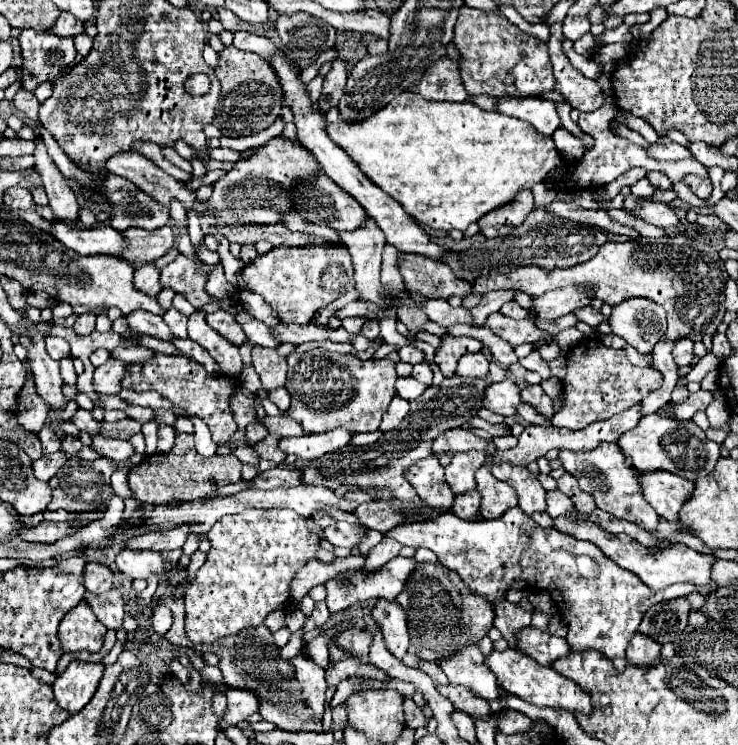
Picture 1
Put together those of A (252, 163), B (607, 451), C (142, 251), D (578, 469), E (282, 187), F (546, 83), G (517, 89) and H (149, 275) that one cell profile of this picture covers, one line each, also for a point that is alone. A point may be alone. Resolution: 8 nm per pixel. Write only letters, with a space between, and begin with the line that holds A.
A E
B D
C
F G
H

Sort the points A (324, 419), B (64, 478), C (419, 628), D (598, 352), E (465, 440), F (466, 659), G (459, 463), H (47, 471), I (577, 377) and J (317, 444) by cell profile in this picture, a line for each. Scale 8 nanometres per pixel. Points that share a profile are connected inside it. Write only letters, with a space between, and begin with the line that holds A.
A
B
C
D I
E
F
G
H
J

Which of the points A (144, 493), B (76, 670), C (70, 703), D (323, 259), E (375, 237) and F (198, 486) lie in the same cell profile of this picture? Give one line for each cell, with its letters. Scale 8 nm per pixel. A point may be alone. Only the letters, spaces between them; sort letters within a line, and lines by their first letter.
A F
B C
D
E

